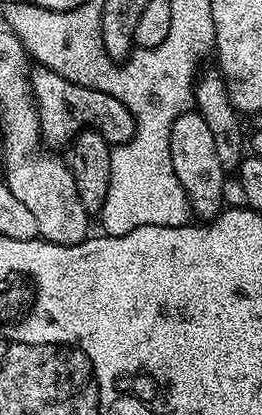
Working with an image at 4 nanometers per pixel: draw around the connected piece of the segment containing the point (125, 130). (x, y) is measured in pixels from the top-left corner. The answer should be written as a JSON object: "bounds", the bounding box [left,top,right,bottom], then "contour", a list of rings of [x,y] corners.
{"bounds":[30,66,136,150],"contour":[[[39,66],[31,69],[30,83],[32,97],[36,99],[36,109],[40,115],[40,134],[49,149],[60,150],[60,147],[63,149],[71,145],[74,137],[85,128],[95,128],[96,132],[102,134],[102,138],[106,138],[106,142],[113,146],[125,144],[134,138],[136,119],[122,102],[118,102],[118,98],[102,90],[78,86],[62,78],[62,74]]]}

